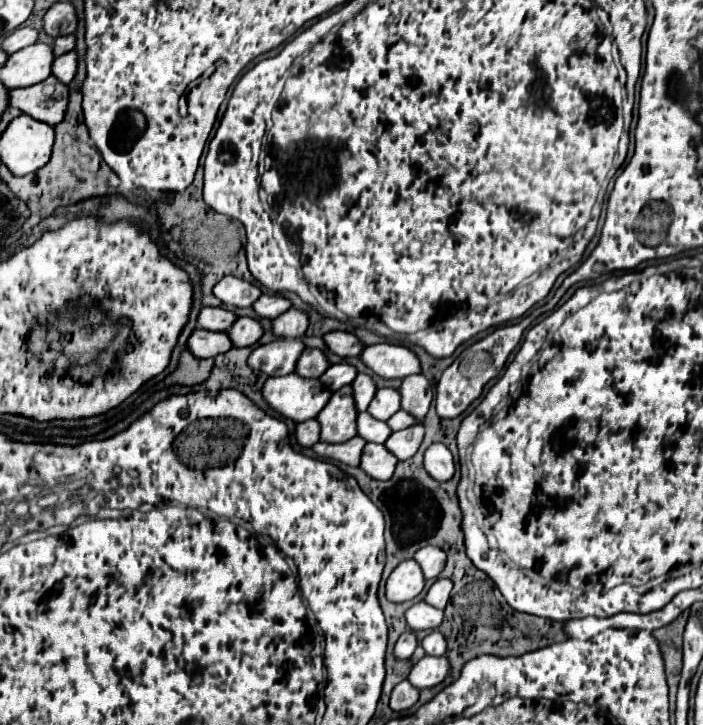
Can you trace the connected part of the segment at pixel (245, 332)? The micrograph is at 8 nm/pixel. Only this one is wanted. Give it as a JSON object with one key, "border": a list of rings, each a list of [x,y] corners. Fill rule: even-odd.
{"border":[[[238,318],[236,326],[232,326],[232,330],[228,330],[228,336],[232,338],[232,342],[238,348],[254,346],[262,338],[262,334],[264,334],[262,324],[256,318]]]}

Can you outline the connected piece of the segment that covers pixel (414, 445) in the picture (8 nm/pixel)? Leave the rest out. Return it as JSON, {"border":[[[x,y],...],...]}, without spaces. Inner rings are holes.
{"border":[[[416,424],[408,430],[394,432],[384,446],[388,446],[388,450],[392,450],[392,454],[396,454],[398,460],[408,460],[418,452],[422,440],[424,440],[424,428],[422,424]]]}

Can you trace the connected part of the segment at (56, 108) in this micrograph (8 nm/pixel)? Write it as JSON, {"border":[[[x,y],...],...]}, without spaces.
{"border":[[[50,76],[40,84],[12,90],[10,106],[20,108],[40,122],[56,126],[66,116],[68,94],[68,86],[62,84],[56,76]]]}

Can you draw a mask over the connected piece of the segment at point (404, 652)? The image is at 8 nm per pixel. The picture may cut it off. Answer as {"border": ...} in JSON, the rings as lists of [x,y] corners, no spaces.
{"border":[[[408,630],[408,632],[404,632],[404,634],[398,638],[394,654],[396,654],[396,658],[404,658],[404,660],[406,660],[406,658],[410,658],[410,656],[414,654],[416,646],[418,646],[418,638],[416,638],[416,634],[414,634],[412,630]]]}

